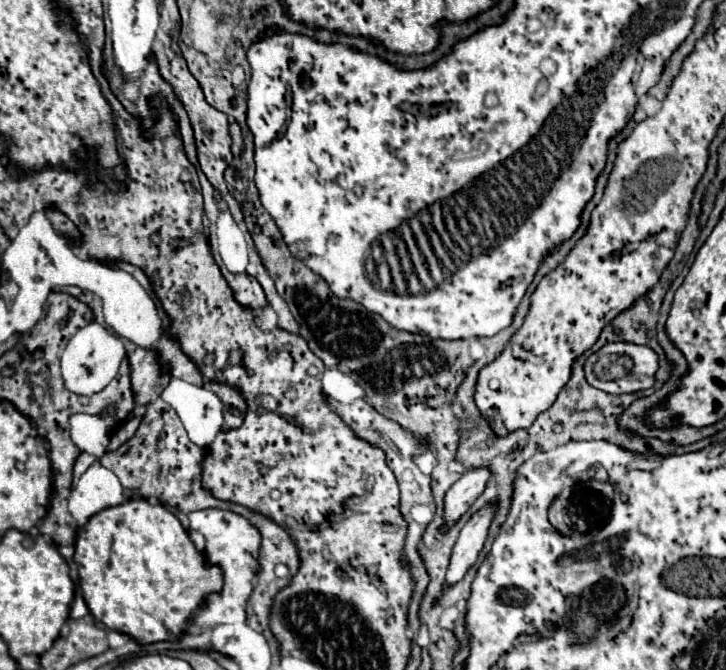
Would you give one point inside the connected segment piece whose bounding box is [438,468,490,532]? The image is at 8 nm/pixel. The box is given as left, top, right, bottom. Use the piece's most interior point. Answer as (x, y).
(461, 495)

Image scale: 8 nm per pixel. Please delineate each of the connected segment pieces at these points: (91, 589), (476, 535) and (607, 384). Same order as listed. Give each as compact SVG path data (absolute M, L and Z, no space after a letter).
M140 498L140 500L126 500L124 504L118 506L110 506L100 510L98 514L94 514L76 534L76 542L74 542L74 562L78 564L78 576L80 576L80 588L84 594L84 600L92 612L92 616L102 622L106 628L110 630L118 630L124 632L128 636L132 636L134 640L138 640L140 644L150 644L150 642L158 642L158 640L176 640L182 632L184 632L184 624L186 620L190 620L190 616L196 612L196 608L200 606L200 602L210 594L210 592L218 592L222 588L222 572L216 566L210 566L206 562L204 556L200 556L200 552L196 550L194 542L190 540L188 532L184 530L184 526L180 524L180 520L162 504L150 504L148 500Z
M484 508L476 512L466 526L462 528L452 554L450 554L450 564L446 570L446 588L456 584L458 580L464 578L468 568L476 562L478 552L482 550L486 536L488 536L488 526L492 522L492 508Z
M610 342L602 346L598 352L590 354L584 362L584 374L588 384L610 394L624 394L652 388L656 370L658 370L656 352L650 350L648 346L638 346L630 342Z

